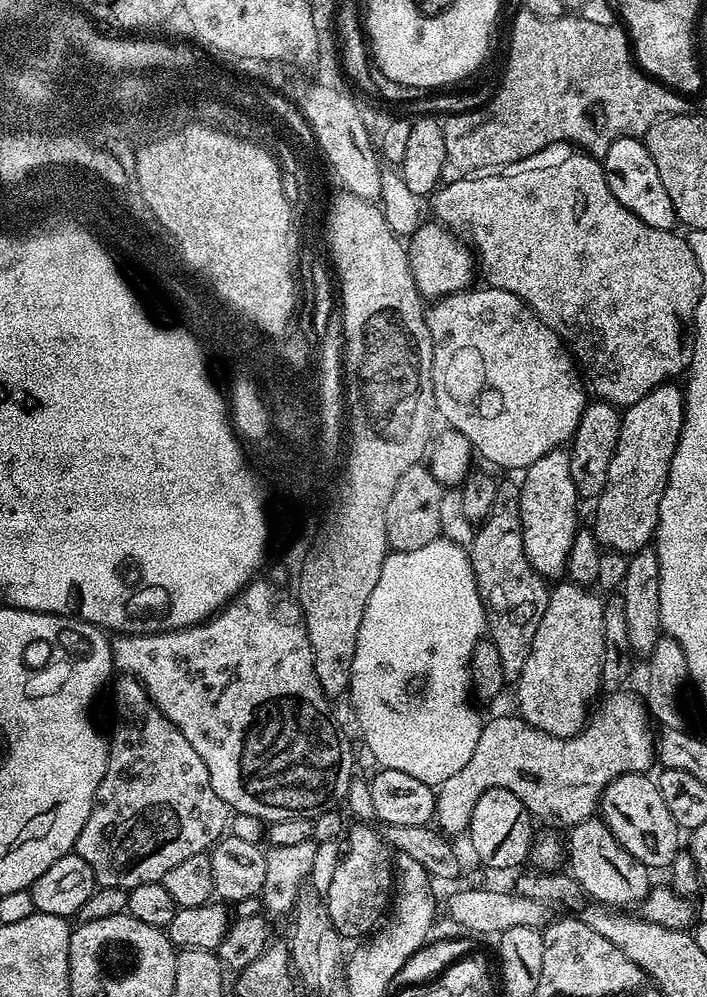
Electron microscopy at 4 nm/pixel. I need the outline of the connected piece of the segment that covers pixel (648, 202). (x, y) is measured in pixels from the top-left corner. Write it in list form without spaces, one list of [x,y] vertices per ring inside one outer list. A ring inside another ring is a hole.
[[[635,136],[618,138],[606,150],[602,157],[606,182],[610,186],[610,194],[633,212],[646,226],[654,226],[658,230],[673,231],[677,227],[674,202],[670,202],[670,194],[666,194],[666,186],[662,186],[662,177],[658,174],[658,166],[654,166],[654,158],[650,158],[650,150],[643,139]]]

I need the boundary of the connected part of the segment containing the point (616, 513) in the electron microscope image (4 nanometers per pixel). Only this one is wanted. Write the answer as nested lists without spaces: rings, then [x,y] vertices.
[[[676,382],[659,384],[646,398],[623,409],[618,446],[614,446],[610,474],[606,474],[606,490],[602,490],[600,499],[594,504],[594,531],[601,549],[631,554],[653,543],[670,462],[684,428],[684,393],[678,385]]]

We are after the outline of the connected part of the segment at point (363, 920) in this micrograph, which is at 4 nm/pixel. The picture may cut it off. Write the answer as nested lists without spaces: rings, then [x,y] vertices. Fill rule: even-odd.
[[[349,827],[347,838],[348,857],[337,862],[328,880],[326,903],[332,924],[341,937],[364,938],[381,923],[382,917],[389,911],[390,897],[394,892],[394,856],[374,828]]]

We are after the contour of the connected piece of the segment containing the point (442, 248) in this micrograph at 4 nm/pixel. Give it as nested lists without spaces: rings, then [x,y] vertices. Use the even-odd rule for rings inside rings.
[[[428,222],[421,223],[420,227],[416,229],[415,232],[412,233],[412,235],[409,237],[406,251],[408,254],[408,265],[410,267],[410,270],[412,272],[412,276],[416,282],[416,289],[420,292],[423,299],[426,300],[437,300],[440,299],[443,296],[448,296],[452,292],[463,292],[466,289],[469,289],[473,284],[471,284],[473,278],[476,278],[476,258],[473,254],[473,251],[465,244],[465,246],[459,241],[461,240],[457,233],[447,229],[444,227],[443,224],[439,222],[431,222],[432,224],[428,224]]]

